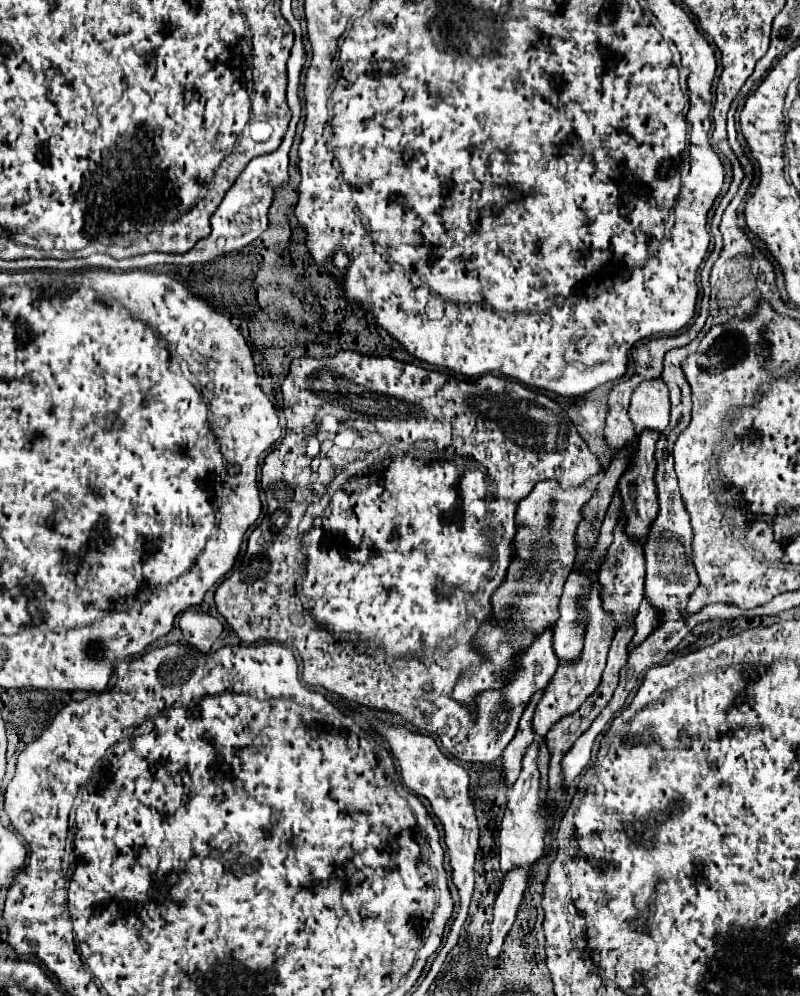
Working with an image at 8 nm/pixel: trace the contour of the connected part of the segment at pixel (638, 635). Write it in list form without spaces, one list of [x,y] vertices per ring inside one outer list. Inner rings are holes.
[[[641,602],[639,614],[635,618],[635,626],[637,626],[637,632],[635,632],[629,648],[637,646],[637,642],[643,642],[649,636],[649,632],[653,630],[653,626],[657,626],[657,612],[647,602]]]

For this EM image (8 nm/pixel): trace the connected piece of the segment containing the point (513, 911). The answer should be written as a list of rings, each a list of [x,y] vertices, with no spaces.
[[[521,866],[515,870],[509,870],[505,874],[503,886],[497,894],[495,908],[493,908],[493,922],[491,922],[491,942],[487,946],[489,958],[497,958],[501,952],[501,944],[511,930],[515,916],[517,916],[517,906],[523,898],[523,892],[529,882],[529,866]]]

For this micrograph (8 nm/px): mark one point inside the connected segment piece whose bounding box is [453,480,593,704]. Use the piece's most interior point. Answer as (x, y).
(529, 600)

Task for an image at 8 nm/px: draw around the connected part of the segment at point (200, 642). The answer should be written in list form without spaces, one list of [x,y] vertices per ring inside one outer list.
[[[199,610],[183,612],[179,618],[179,628],[183,632],[183,638],[201,652],[209,652],[213,642],[223,632],[223,624],[219,618]]]

